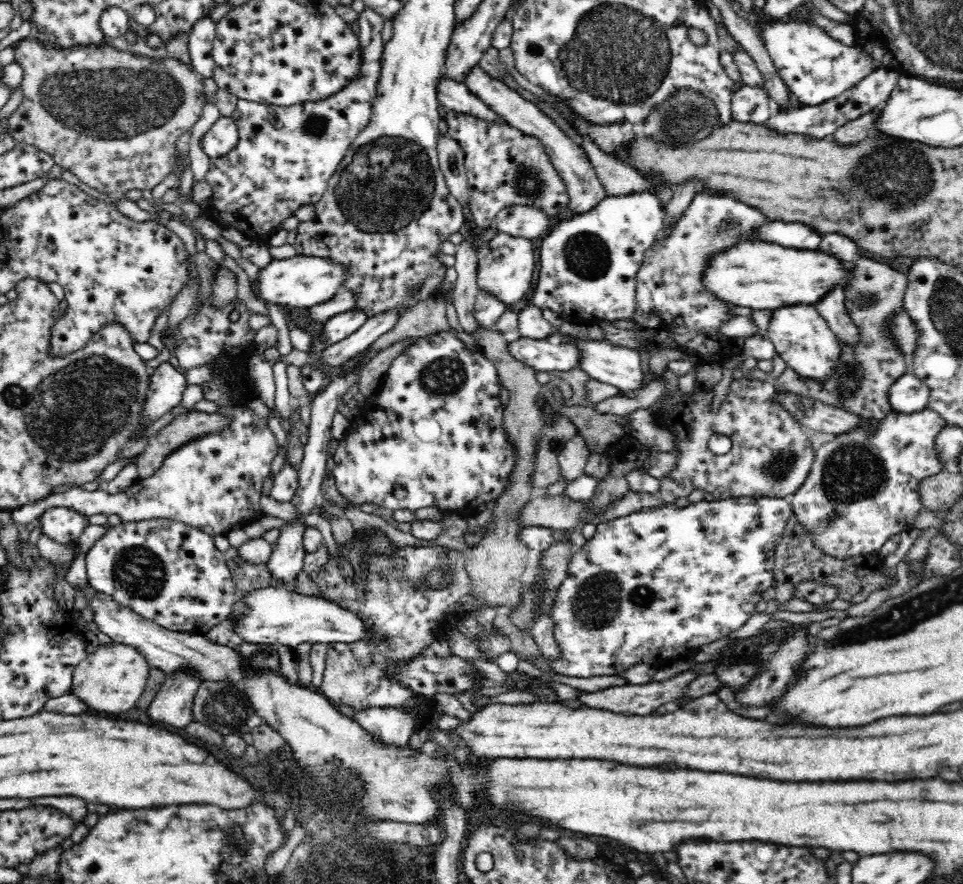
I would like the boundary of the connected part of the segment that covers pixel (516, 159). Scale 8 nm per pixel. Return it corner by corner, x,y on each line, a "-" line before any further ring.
447,110
445,115
449,137
463,150
468,183
468,223
476,228
492,227
497,212
512,205
536,206
548,213
554,221
564,217
568,211
569,196
565,182
555,169
544,145
535,137
508,125
506,122
488,122
471,114

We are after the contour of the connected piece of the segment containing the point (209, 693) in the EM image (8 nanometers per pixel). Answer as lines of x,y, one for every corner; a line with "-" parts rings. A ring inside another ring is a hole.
228,680
201,681
192,702
192,716
196,721
221,732
222,736
234,734
242,737
263,723
262,717
254,711
250,699

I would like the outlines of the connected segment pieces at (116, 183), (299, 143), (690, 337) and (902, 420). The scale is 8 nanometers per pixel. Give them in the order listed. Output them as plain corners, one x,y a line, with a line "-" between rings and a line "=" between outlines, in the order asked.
25,38
15,44
14,60
18,61
24,69
21,88
23,99
19,107
7,118
8,134
16,143
34,145
40,150
50,154
55,164
62,170
69,170
80,182
84,182
96,190
108,194
127,193
129,190
152,190
159,182
162,182
168,174
171,174
176,160
176,140
193,128
202,114
202,108
206,104
206,94
202,79
194,74
190,65
174,57
157,60
148,56
135,54
129,51
119,51
114,47
104,45
76,45
70,48
46,48
41,41
=
365,7
359,14
357,35
360,39
360,49
362,49
362,64
356,78
340,92
324,100
292,106
237,100
237,107
232,117
238,128
238,144
224,156
209,160
205,181
211,186
212,196
208,209
203,211
204,216
215,218
223,228
236,228
242,234
258,239
262,234
270,235
274,230
281,228
282,222
294,216
301,206
315,205
322,198
330,177
342,162
352,141
370,122
381,73
385,45
381,32
385,20
370,7
=
702,190
696,193
690,203
690,206
688,206
688,208
686,208
686,210
682,212
682,216
680,216
680,218
676,220
676,224
674,224
674,228
672,228
670,236
661,235
661,237
659,237
656,242
654,242
654,244
652,244
652,246
650,246
650,248
646,250
644,264
642,264
640,270
638,270
638,274
636,274
636,308
634,310
634,315
632,316
632,318
628,318
629,321
632,321
636,325
636,329
617,329
613,327
614,320
600,320
598,322
598,325
600,325
601,328
605,330
604,340
606,340
609,344
614,344
616,346
630,347
631,350
636,350
636,352
639,352
639,347
643,347
644,345
645,350
651,353
651,355
661,350
668,350
668,348
671,348
671,350
684,350
685,352
692,352
693,354
695,354
698,359
700,359
701,364
708,363
713,365
722,365
723,363
731,359
732,356
742,355
742,353
734,353
734,340
726,338
720,333
720,326
724,322
724,320
735,317
732,315
732,313
728,313
728,308
734,308
735,304
722,302
721,300
718,300
711,292
706,292
705,290
703,290
703,284
701,280
703,279
703,270
707,265
708,259
714,253
725,251
726,248
732,246
733,244
736,244
738,241
745,241
748,239
750,239
750,241
758,241
757,230
768,221
776,220
769,220
769,218
765,214
762,214
757,208
748,206
745,202
742,202
741,200
738,200
733,196
728,196
727,194
715,194
715,192
707,192
707,190
=
929,407
922,409
920,412
910,414
896,412
892,409
883,419
867,419
865,425
858,425
845,433
833,435
831,441
825,440
825,443
815,452
812,469
806,477
804,484
792,495
791,507
793,508
793,514
795,514
797,523
811,532
812,536
814,536
814,544
822,552
832,556
832,558
840,558
841,560
842,558
850,558
850,556
860,556
860,554
878,551
891,536
908,530
908,526
914,522
914,518
922,510
922,501
920,501
920,493
918,493
920,482
928,478
928,476
938,475
940,472
945,471
945,466
941,456
938,455
938,449
936,449
935,444
938,433
943,429
944,425
945,420

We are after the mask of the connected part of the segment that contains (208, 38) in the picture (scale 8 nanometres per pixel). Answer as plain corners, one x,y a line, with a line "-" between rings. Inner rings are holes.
210,16
200,19
192,26
188,36
191,66
206,78
213,76
215,65
211,53
215,39
215,24

